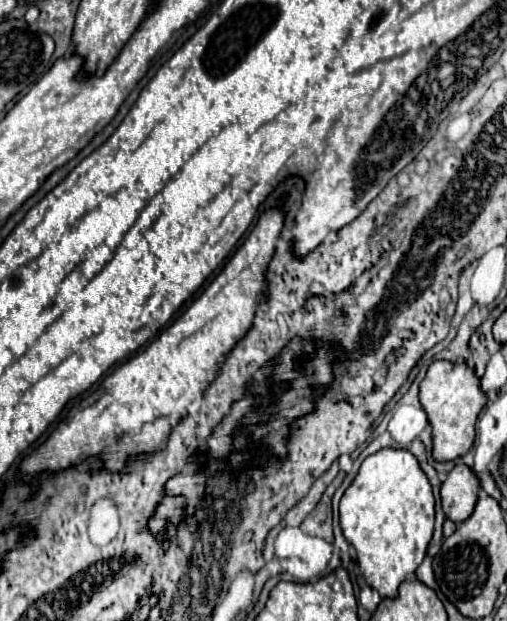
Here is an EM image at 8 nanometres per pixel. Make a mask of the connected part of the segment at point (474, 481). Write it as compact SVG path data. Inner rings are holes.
M457 464L441 486L441 500L447 518L457 524L463 522L463 518L469 518L475 508L479 488L477 474L467 464Z

